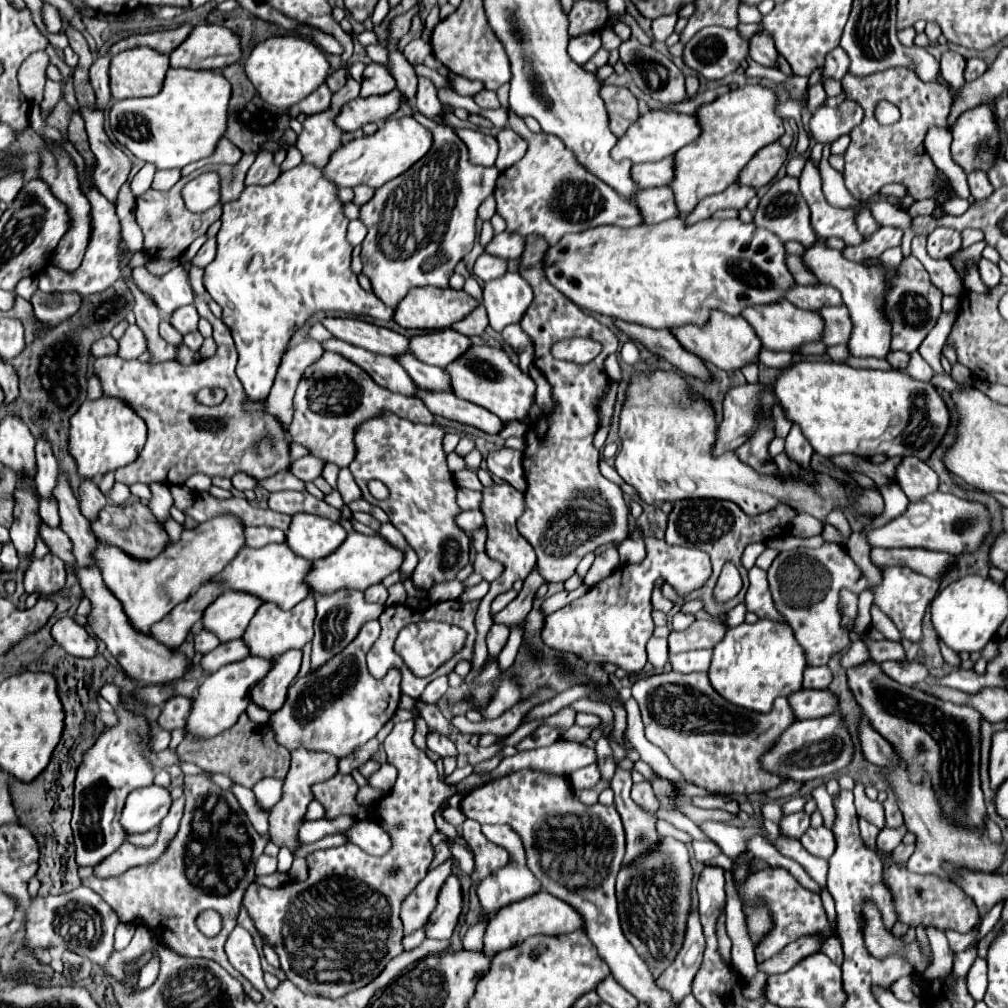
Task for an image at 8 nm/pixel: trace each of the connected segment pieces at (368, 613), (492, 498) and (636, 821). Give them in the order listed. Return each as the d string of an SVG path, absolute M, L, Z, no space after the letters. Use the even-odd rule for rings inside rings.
M339 589L335 593L313 593L315 601L317 601L317 617L315 617L315 637L313 637L313 653L311 653L311 669L321 667L323 663L327 663L327 659L335 657L339 651L343 651L343 647L347 647L347 643L351 643L351 639L355 639L355 635L359 633L359 629L373 619L379 619L379 615L383 613L383 605L371 605L365 601L363 591L355 591L355 589Z
M501 483L501 485L493 485L483 489L483 503L481 503L481 511L485 513L485 521L487 521L487 555L499 563L503 563L505 571L499 579L495 579L491 583L487 595L481 599L479 611L475 616L475 625L477 625L477 641L475 641L475 655L473 655L473 667L481 667L487 659L487 645L485 645L485 637L493 625L491 615L491 603L499 593L505 593L513 587L513 583L517 579L525 579L531 573L531 567L535 567L535 551L533 547L527 543L527 539L523 539L523 535L517 531L515 523L517 517L523 515L523 493L519 493L517 489L513 489L509 483Z
M617 767L611 789L615 791L615 807L623 819L625 835L627 835L627 853L623 859L623 865L631 865L639 859L639 855L651 851L661 843L661 835L655 829L657 817L643 811L631 797L631 773Z

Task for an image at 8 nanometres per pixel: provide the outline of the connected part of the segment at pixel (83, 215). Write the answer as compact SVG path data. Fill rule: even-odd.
M45 145L45 151L43 151L43 167L41 167L41 175L39 175L47 187L51 189L51 193L67 207L69 217L71 217L71 231L67 231L67 235L63 235L63 239L59 241L55 253L53 253L53 265L59 267L59 269L67 269L67 271L75 271L79 265L81 265L81 259L83 259L83 251L85 251L85 245L91 237L91 203L87 201L87 197L81 193L79 189L79 181L77 181L77 169L75 169L75 163L61 151L57 149L55 145Z

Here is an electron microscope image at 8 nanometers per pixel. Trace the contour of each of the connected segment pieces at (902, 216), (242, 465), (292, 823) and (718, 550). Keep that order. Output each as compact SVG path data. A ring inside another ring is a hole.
M874 202L869 204L869 210L880 226L899 227L905 231L905 238L901 244L903 255L907 257L911 253L911 242L915 237L910 228L912 223L911 216L907 211L897 209L888 202Z
M195 297L194 306L201 318L206 318L213 326L213 334L217 334L217 353L211 359L201 359L191 365L181 365L177 361L163 361L159 365L147 365L141 361L123 361L117 355L105 355L93 359L93 375L97 375L103 395L117 397L125 401L147 425L147 443L139 457L127 467L115 471L115 481L133 485L133 483L167 483L167 485L183 485L185 479L193 473L205 473L209 477L233 477L237 471L249 473L255 479L271 477L279 471L285 471L289 463L289 447L285 445L285 435L275 427L275 419L267 419L263 415L263 403L251 403L247 395L243 395L243 387L239 387L239 379L235 379L235 363L237 351L235 343L223 321L217 319L207 303L200 297ZM201 387L221 387L227 397L225 403L217 407L203 407L195 403L195 393Z
M293 751L291 753L291 771L283 783L283 795L279 799L279 803L271 809L269 815L269 835L271 841L277 843L279 847L289 847L291 851L295 851L299 847L297 843L297 831L303 825L303 815L307 811L307 805L313 801L313 793L311 793L311 785L313 783L321 783L331 779L337 773L337 759L331 759L331 755L323 755L317 751Z
M685 499L685 501L677 501L673 503L673 511L669 515L669 525L667 525L667 535L665 535L665 541L669 545L689 545L689 547L699 547L699 549L705 549L705 553L709 553L711 557L711 563L713 563L713 573L711 577L705 581L705 585L695 591L695 595L691 597L703 597L705 599L705 611L711 615L711 617L718 618L721 613L727 613L735 606L745 601L745 595L749 587L748 571L741 565L741 555L743 555L743 549L749 545L749 543L755 543L755 541L767 541L769 537L777 537L781 535L789 523L793 521L793 517L797 515L799 511L795 511L791 505L787 503L779 503L775 505L771 511L765 511L765 513L759 513L759 515L747 515L743 513L743 509L739 509L735 503L729 503L729 501L717 501L717 499ZM725 561L733 561L737 565L737 569L741 571L741 577L743 577L743 589L737 597L725 602L719 603L715 597L713 597L713 589L715 589L715 583L717 583L717 577L721 573L721 567Z

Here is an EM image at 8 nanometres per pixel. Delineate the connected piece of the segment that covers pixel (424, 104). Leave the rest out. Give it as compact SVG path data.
M417 75L417 109L425 115L425 117L429 117L429 119L433 119L433 121L441 121L441 117L439 117L439 111L441 111L441 101L439 101L439 97L437 97L437 89L435 89L435 85L433 85L433 81L431 79L427 79L427 77L421 77L421 75Z

